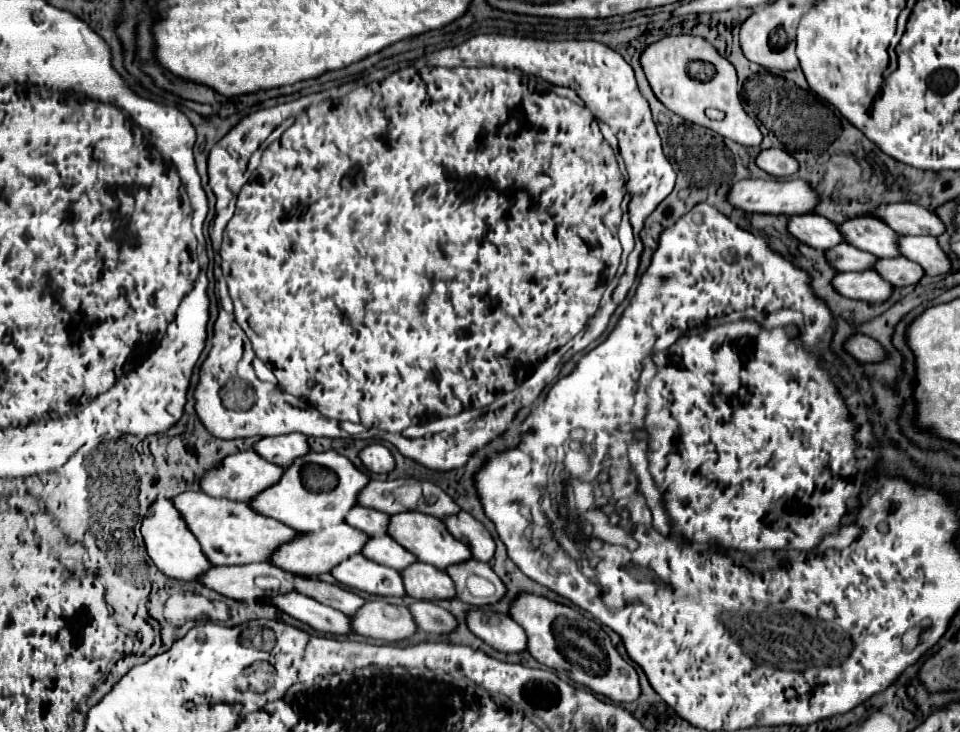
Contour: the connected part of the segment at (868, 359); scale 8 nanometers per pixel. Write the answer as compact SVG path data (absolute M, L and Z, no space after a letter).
M855 333L847 341L847 349L851 351L853 357L857 357L863 363L881 363L887 359L887 351L879 345L879 341L871 339L863 333Z

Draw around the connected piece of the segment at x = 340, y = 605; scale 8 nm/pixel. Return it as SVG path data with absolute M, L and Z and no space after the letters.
M301 579L301 581L295 581L295 589L299 589L299 593L307 593L313 589L313 593L307 593L307 597L313 597L317 601L321 601L323 605L329 605L345 615L351 615L351 613L357 613L359 607L363 607L365 599L353 591L347 591L347 589L341 589L337 585L329 585L329 583L321 583L317 579Z

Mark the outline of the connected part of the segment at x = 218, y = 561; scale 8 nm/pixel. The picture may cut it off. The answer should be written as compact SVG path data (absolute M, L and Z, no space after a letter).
M203 491L181 493L173 499L173 503L213 565L247 565L247 563L261 563L261 561L269 563L275 549L303 535L283 525L281 521L257 513L249 505L227 501L227 499L215 499L205 495Z

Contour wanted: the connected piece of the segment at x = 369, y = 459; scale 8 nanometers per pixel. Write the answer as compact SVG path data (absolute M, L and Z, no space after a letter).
M371 443L359 453L363 465L373 473L391 473L395 469L395 459L391 451L381 443Z

